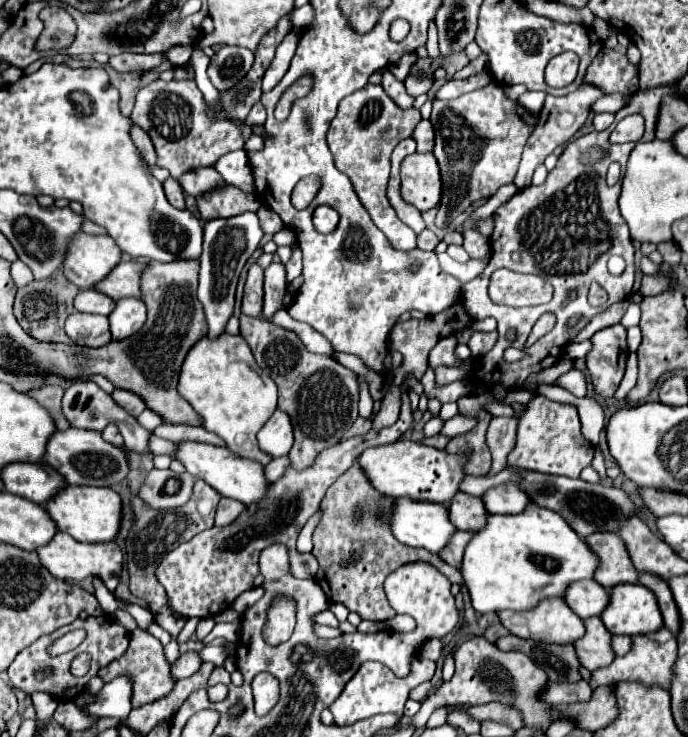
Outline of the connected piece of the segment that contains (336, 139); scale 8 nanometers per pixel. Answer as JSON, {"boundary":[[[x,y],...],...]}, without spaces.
{"boundary":[[[367,84],[367,88],[355,90],[353,94],[345,96],[339,103],[337,118],[332,120],[327,132],[327,142],[333,155],[336,168],[347,174],[353,182],[353,188],[367,208],[375,226],[389,238],[389,244],[395,250],[409,252],[417,248],[417,236],[411,228],[407,228],[391,208],[385,190],[389,182],[389,158],[393,148],[403,140],[409,138],[415,126],[419,124],[421,114],[417,108],[401,110],[383,90],[381,84]]]}

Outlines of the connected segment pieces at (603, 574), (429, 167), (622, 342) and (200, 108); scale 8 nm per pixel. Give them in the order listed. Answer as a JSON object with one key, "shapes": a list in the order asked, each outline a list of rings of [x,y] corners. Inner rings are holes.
{"shapes":[[[[591,534],[583,540],[585,544],[589,544],[589,550],[593,550],[599,560],[597,574],[593,576],[595,582],[605,588],[637,582],[637,570],[631,564],[625,544],[617,534]]],[[[433,152],[411,154],[401,162],[401,198],[425,212],[441,202],[441,172]]],[[[621,324],[603,328],[593,334],[591,350],[585,358],[587,372],[595,392],[603,398],[613,398],[625,374],[627,362],[627,332]]],[[[195,80],[151,82],[143,90],[139,90],[131,120],[151,136],[157,150],[155,166],[167,168],[175,180],[199,166],[213,166],[223,154],[243,148],[241,130],[237,130],[237,124],[229,120],[209,122],[211,116],[207,114],[203,94],[197,88]]]]}

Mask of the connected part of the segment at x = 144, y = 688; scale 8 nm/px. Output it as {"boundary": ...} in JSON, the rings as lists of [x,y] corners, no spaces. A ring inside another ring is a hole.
{"boundary":[[[141,628],[131,632],[131,642],[129,642],[127,652],[121,658],[107,664],[107,668],[99,670],[99,676],[103,678],[103,682],[109,682],[111,678],[123,676],[123,674],[129,674],[133,678],[133,698],[131,698],[133,708],[139,708],[147,702],[155,702],[155,700],[167,696],[171,692],[171,688],[175,686],[175,680],[171,678],[171,672],[169,672],[169,662],[163,652],[163,644]]]}

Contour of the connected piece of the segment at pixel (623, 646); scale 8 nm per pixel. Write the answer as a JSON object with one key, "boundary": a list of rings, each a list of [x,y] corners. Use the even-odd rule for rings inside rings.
{"boundary":[[[613,636],[613,638],[611,638],[611,646],[613,646],[615,656],[623,656],[623,654],[629,652],[631,638],[629,638],[629,636]]]}

